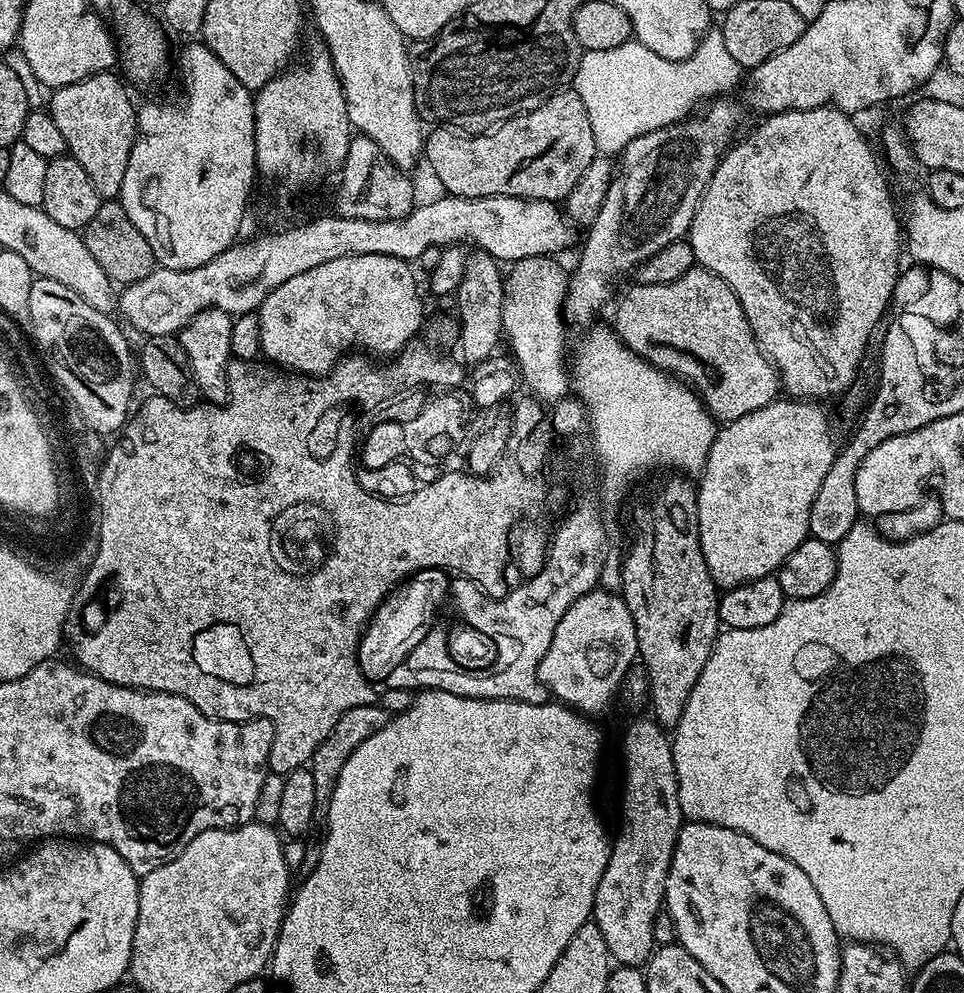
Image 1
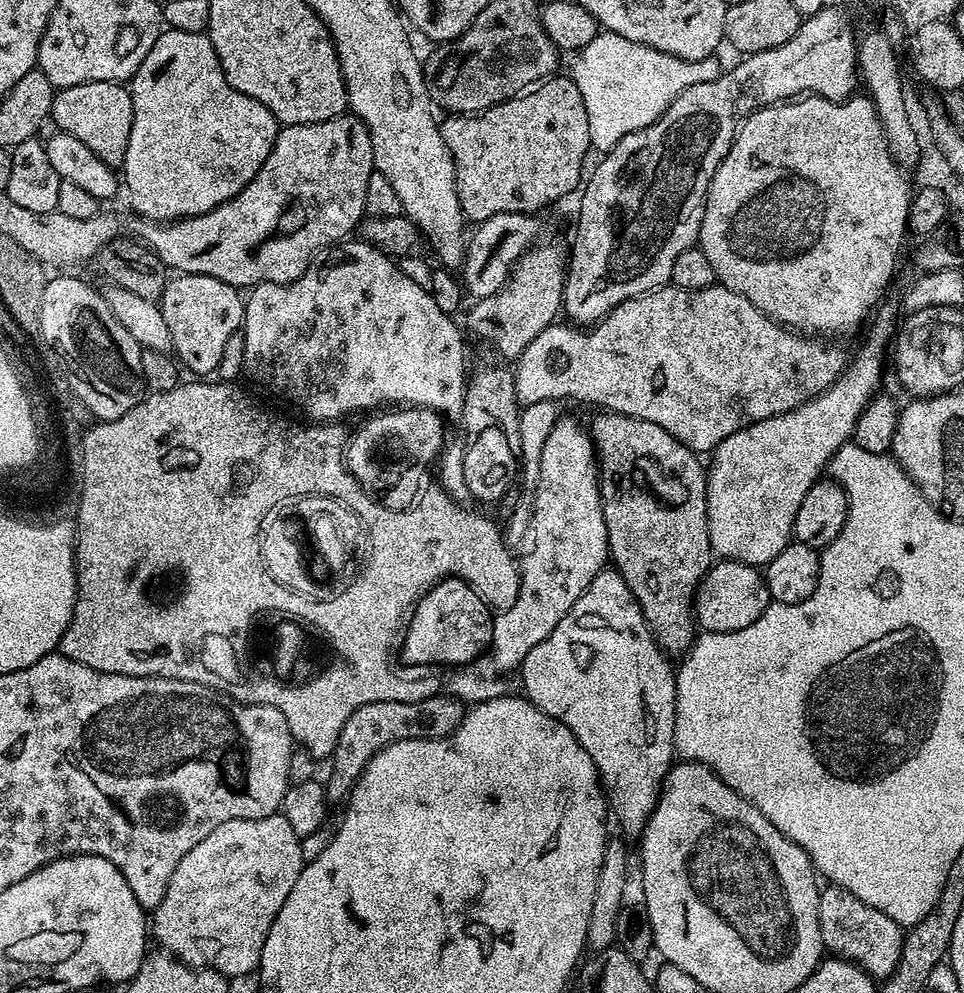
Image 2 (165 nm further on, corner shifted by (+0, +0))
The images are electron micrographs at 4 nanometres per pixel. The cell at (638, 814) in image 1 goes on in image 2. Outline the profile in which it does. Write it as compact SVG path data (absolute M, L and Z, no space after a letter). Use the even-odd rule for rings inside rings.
M608 566L605 567L604 571L596 575L594 582L590 582L590 586L586 586L582 598L578 598L578 602L574 602L574 606L566 614L566 618L562 618L562 622L558 622L558 626L554 626L554 630L550 630L548 636L541 638L538 646L534 646L534 650L530 650L530 654L526 654L526 658L520 663L518 669L520 680L524 683L522 692L526 699L534 706L538 706L538 710L550 714L558 722L562 722L567 726L574 734L574 738L578 738L582 750L586 750L586 754L590 754L596 771L600 774L600 786L604 790L604 798L608 801L611 815L614 820L616 816L621 830L625 832L625 834L623 833L625 837L632 836L632 838L636 838L643 832L644 826L660 797L660 787L668 776L668 769L674 763L672 739L674 738L674 718L676 717L677 673L674 671L674 664L672 668L671 662L667 659L671 660L664 649L656 643L656 639L652 637L646 618L630 590L630 586L626 586L622 574L616 571L615 567Z

